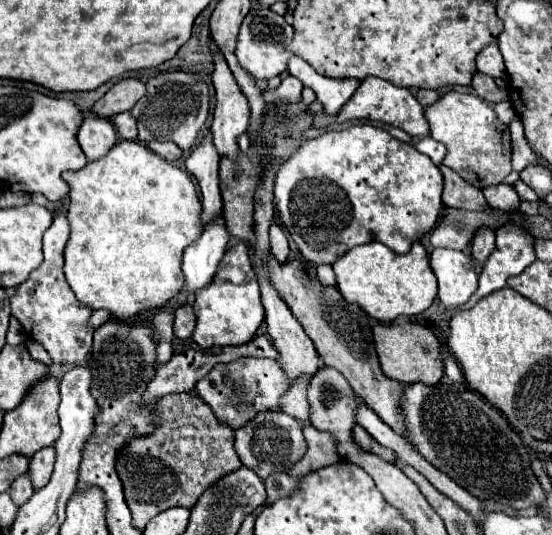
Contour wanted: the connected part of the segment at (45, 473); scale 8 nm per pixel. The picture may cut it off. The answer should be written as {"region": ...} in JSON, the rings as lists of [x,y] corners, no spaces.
{"region":[[[53,446],[41,448],[39,452],[35,452],[35,454],[31,456],[29,476],[31,476],[31,480],[33,480],[35,490],[43,488],[43,486],[49,482],[49,478],[51,478],[51,474],[53,474],[55,458],[57,458],[57,454],[55,454],[55,448],[53,448]]]}

